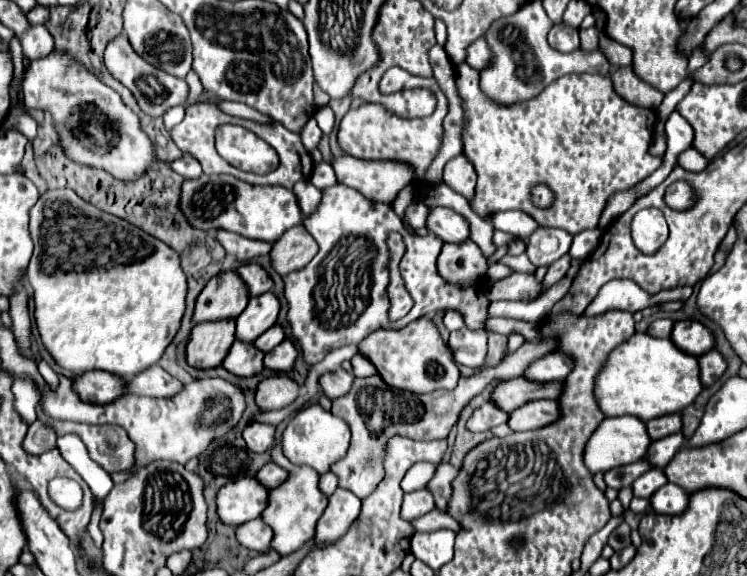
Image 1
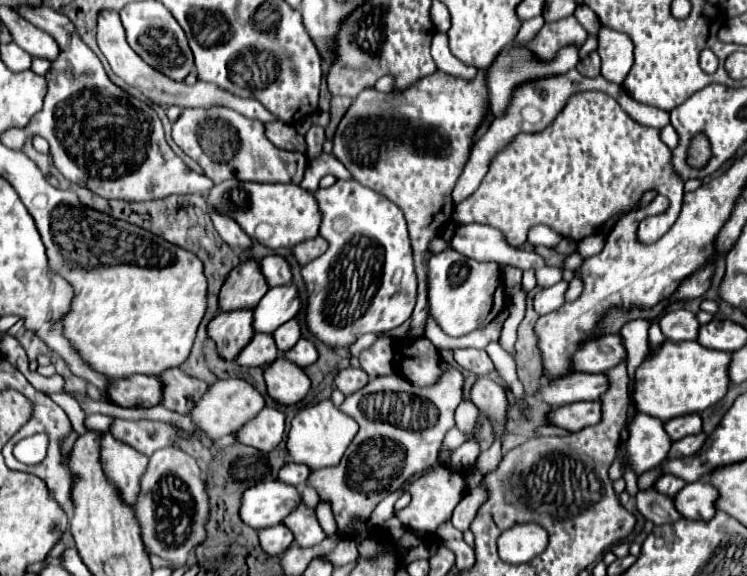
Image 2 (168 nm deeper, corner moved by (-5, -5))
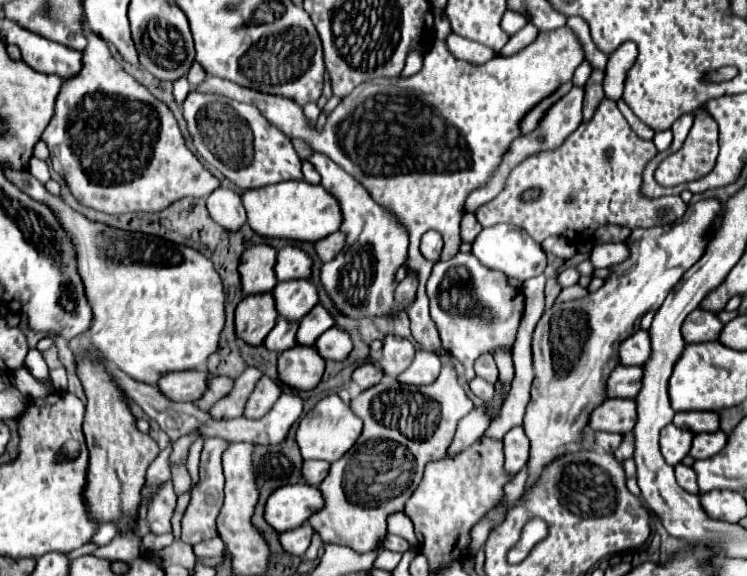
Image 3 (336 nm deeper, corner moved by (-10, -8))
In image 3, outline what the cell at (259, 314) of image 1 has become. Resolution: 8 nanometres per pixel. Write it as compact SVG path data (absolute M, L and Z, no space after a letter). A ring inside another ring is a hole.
M310 280L278 282L272 292L278 314L286 320L298 322L318 304L318 290Z

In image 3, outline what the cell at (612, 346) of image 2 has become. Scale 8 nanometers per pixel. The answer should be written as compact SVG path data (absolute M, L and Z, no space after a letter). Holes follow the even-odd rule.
M646 330L634 332L620 344L620 362L626 366L642 366L650 356L650 334Z

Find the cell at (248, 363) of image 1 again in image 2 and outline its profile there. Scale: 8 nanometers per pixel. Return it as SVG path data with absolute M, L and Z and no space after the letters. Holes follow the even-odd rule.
M255 333L253 339L245 345L245 349L237 355L237 363L241 367L267 367L279 357L275 341L271 335Z

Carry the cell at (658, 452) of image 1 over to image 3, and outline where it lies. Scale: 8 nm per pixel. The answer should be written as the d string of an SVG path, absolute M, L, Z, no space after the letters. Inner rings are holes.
M716 430L710 434L696 434L692 448L690 448L690 456L694 456L696 460L710 458L726 446L726 440L728 440L728 436L722 430Z

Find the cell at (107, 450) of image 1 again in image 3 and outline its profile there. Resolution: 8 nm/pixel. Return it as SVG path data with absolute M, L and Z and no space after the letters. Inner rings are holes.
M166 484L166 486L154 496L154 500L150 502L150 508L148 508L148 518L146 518L146 520L148 520L152 532L158 532L158 534L172 532L170 518L172 518L172 512L174 512L174 504L176 504L174 490L168 488L168 484Z

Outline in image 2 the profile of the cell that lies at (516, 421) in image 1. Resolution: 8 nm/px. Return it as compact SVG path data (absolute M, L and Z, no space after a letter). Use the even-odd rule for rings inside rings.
M573 403L555 407L547 413L547 425L555 425L567 431L581 431L589 425L595 425L601 419L599 403Z

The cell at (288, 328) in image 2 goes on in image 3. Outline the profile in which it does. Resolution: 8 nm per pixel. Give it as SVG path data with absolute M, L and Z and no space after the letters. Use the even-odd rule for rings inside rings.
M318 304L314 306L314 310L310 310L310 314L306 314L306 318L302 318L300 328L296 332L296 342L312 346L316 338L332 326L334 326L334 318L322 304Z

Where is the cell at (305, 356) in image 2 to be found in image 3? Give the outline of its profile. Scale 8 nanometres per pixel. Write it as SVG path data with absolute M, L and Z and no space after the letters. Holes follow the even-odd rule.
M342 328L326 330L316 340L314 346L318 346L318 352L322 354L324 360L344 360L354 348L350 334L346 330L342 330Z

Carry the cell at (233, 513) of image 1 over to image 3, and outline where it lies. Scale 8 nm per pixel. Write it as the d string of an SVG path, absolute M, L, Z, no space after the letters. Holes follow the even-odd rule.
M310 484L282 486L268 498L264 518L278 532L286 532L302 526L322 506L324 498L318 486Z

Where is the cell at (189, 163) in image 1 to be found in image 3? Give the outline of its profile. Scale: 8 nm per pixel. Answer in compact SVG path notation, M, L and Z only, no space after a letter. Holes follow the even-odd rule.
M86 32L86 38L84 68L78 76L64 80L56 100L56 114L42 134L42 140L50 148L52 168L66 180L72 196L80 204L106 214L160 212L186 196L206 198L220 186L220 180L190 152L172 110L154 98L146 86L134 80L124 66L112 58L102 38L92 32Z

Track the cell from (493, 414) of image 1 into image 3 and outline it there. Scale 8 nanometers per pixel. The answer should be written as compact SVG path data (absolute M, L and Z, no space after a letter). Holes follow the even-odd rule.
M476 376L474 380L470 380L470 390L484 402L490 402L494 398L494 386L490 382L486 382L484 378Z

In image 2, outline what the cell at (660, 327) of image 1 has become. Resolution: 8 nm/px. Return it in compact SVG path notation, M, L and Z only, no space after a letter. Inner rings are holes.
M679 309L669 311L661 317L661 331L669 341L689 341L697 339L699 323L691 311Z

